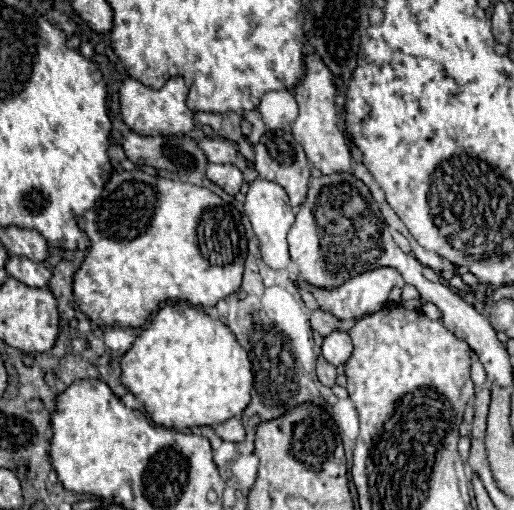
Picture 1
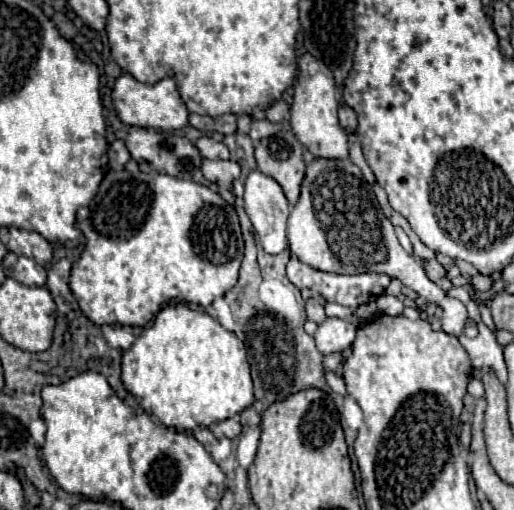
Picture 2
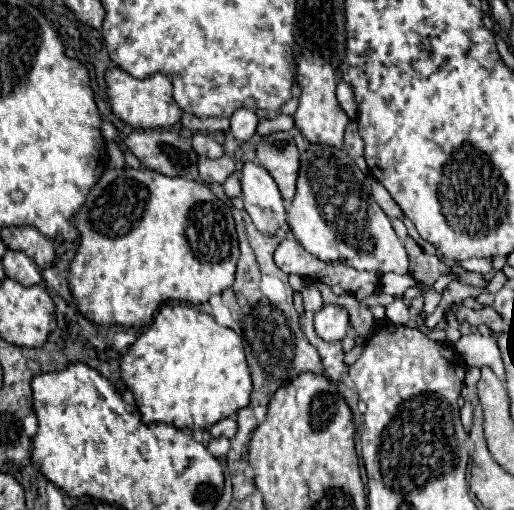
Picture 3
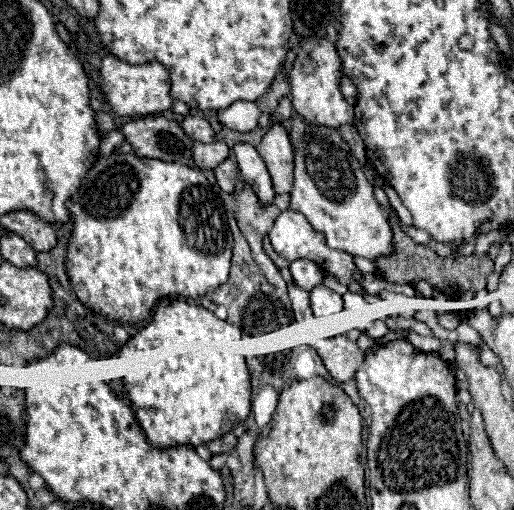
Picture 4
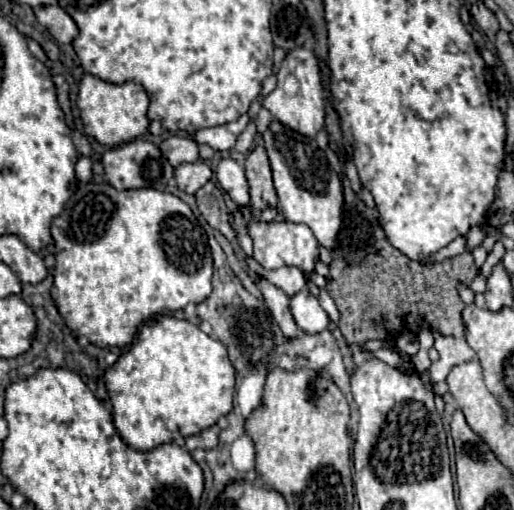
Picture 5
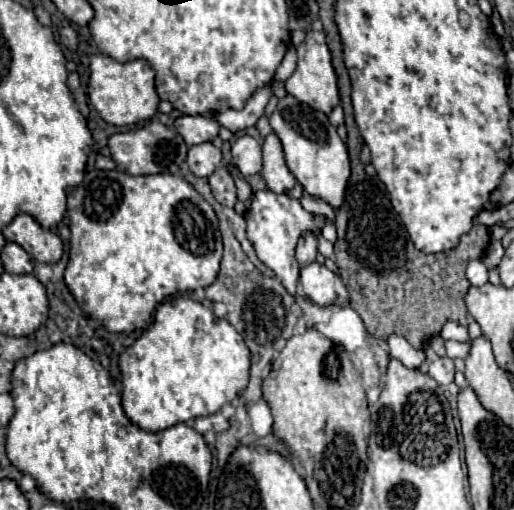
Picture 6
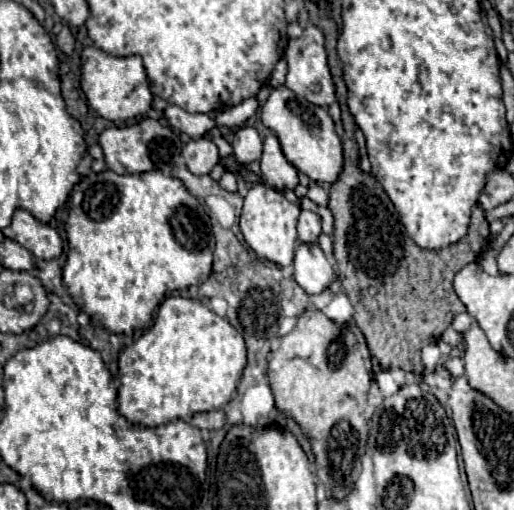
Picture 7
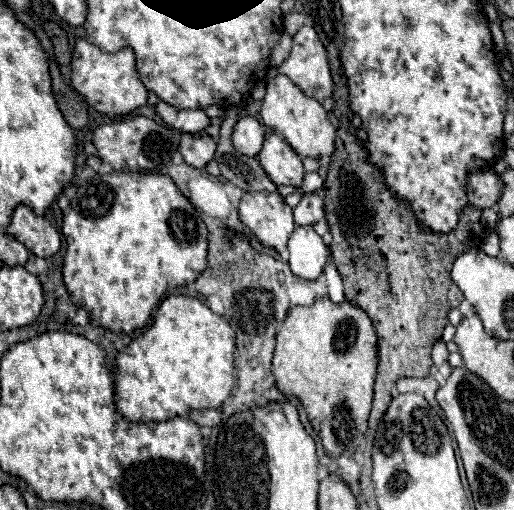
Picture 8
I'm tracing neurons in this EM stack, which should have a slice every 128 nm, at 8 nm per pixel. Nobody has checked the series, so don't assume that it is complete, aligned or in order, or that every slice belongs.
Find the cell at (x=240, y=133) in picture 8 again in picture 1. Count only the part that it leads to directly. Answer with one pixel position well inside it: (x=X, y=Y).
(x=267, y=207)

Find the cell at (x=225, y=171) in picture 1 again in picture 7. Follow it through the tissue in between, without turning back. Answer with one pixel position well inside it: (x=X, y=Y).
(x=201, y=155)

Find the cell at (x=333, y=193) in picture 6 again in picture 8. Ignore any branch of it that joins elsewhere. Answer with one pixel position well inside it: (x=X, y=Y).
(x=304, y=123)

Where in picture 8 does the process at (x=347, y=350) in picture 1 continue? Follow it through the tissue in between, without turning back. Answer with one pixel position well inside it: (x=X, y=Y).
(x=308, y=254)

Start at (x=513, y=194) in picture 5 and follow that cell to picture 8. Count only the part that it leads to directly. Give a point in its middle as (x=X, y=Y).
(x=485, y=188)

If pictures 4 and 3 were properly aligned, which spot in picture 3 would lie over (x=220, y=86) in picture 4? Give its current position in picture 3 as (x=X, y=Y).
(x=221, y=94)

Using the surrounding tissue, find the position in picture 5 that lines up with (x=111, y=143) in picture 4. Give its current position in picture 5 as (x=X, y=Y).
(x=96, y=171)

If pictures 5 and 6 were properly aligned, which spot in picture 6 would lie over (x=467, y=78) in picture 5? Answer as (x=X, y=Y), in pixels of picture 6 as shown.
(x=485, y=67)

